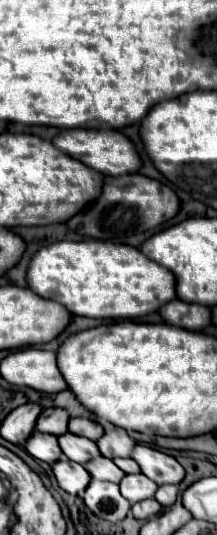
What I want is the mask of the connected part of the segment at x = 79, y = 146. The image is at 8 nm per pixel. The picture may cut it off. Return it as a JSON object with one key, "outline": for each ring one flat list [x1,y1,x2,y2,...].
{"outline":[[75,128,75,130,65,130,59,136,53,138,53,144,67,152,69,156,81,160,83,164,87,164,93,170,99,170,107,176,121,176,121,174,133,174,139,172,139,168,143,166,135,144,121,134,119,130,83,130,83,128]]}

